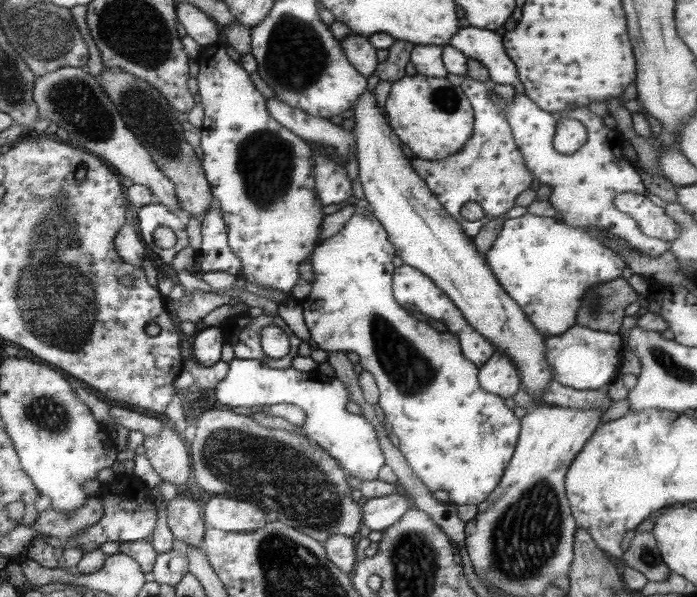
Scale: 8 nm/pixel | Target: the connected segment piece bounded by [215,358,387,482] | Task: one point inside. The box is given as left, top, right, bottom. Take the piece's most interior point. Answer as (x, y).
(353, 440)

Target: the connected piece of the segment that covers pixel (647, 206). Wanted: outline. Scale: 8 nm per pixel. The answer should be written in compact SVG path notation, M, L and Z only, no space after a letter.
M631 192L619 194L613 200L613 208L627 214L637 224L641 234L647 238L657 238L661 242L673 242L677 240L681 232L679 226L665 214L663 208L651 204L641 194L631 194Z

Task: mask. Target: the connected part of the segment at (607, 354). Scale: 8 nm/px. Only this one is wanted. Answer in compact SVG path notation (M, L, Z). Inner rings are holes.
M573 326L561 336L545 338L545 360L549 364L551 380L561 386L569 386L575 390L593 390L607 386L611 376L619 370L623 356L623 342L619 334L597 332L585 326Z

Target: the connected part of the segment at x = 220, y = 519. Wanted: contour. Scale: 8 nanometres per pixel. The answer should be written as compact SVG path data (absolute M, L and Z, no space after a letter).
M213 496L205 508L207 526L223 532L257 532L265 528L273 518L267 518L265 510L247 504L243 500L231 500L227 496Z

